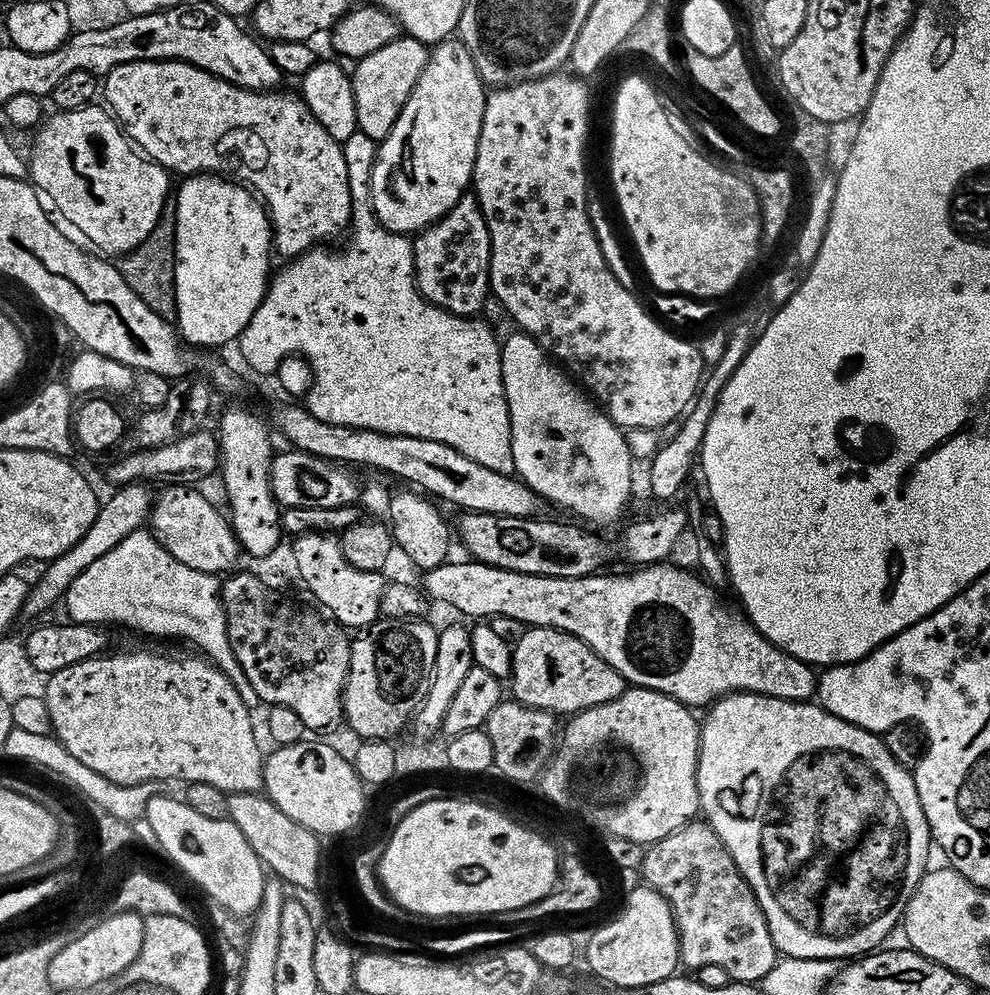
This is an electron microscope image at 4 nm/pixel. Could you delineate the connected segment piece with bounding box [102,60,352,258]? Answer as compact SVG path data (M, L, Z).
M143 60L142 62L126 62L122 66L114 66L102 80L102 100L107 105L113 116L116 117L121 128L124 129L129 140L143 155L156 164L167 168L169 173L180 172L181 177L195 176L197 174L215 174L229 180L235 180L247 186L255 195L259 196L264 207L268 210L268 221L272 223L272 242L277 257L288 256L295 258L307 252L309 248L332 242L340 231L347 229L352 223L352 203L350 202L350 182L346 170L346 154L341 141L330 138L330 133L318 118L306 106L306 102L299 95L291 96L285 90L269 90L267 92L255 92L234 86L222 78L218 78L213 72L202 70L193 64L187 64L181 60Z

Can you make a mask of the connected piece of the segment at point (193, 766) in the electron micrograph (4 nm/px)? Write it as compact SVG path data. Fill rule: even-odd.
M140 648L137 652L112 652L109 651L107 654L101 654L98 656L91 656L86 658L82 662L78 662L74 666L66 666L62 670L51 673L49 678L49 685L46 687L46 694L44 696L44 702L46 704L46 710L49 711L49 722L51 724L51 731L54 733L57 740L60 741L62 746L66 746L66 750L70 750L70 754L74 754L74 758L78 758L78 762L82 762L85 766L90 766L91 770L97 771L102 777L108 779L112 783L118 785L133 785L146 783L148 781L157 782L169 782L174 778L189 780L191 782L210 782L210 786L218 786L218 790L222 790L226 793L242 792L245 791L246 784L244 784L244 776L256 776L256 778L263 777L264 774L264 762L265 757L260 756L260 744L256 741L256 732L252 729L252 716L248 713L248 708L245 697L238 694L238 690L230 682L230 678L220 668L216 667L211 660L205 658L200 654L192 654L196 656L171 656L168 652L147 652L146 649Z

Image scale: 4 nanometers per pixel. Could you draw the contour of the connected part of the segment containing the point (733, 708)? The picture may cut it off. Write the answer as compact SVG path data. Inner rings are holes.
M734 692L721 696L707 709L708 717L702 720L700 729L700 761L696 763L696 785L700 795L700 812L703 819L716 831L718 838L726 846L726 850L734 858L738 870L746 878L752 888L756 900L762 906L764 917L770 930L770 938L774 942L777 953L790 959L818 959L844 962L849 958L859 958L873 950L893 931L884 920L884 924L872 924L868 932L856 932L856 936L848 936L848 940L820 940L820 936L808 936L804 928L796 928L780 908L776 908L776 900L768 896L768 888L764 888L764 876L760 876L760 848L756 848L756 820L752 820L752 812L756 812L756 804L760 804L760 796L764 796L764 788L772 788L776 784L776 776L792 764L792 756L800 756L800 752L808 752L808 748L848 748L848 752L860 752L860 756L868 756L872 760L872 768L884 776L884 784L892 788L892 796L900 800L900 808L904 808L904 820L908 820L908 832L912 832L912 868L908 872L925 872L929 867L928 851L933 851L932 831L926 822L926 814L922 810L922 802L918 798L915 775L905 765L897 762L894 754L886 750L883 739L875 736L868 728L859 728L857 724L846 722L834 714L830 714L816 702L783 700L766 697L750 692Z

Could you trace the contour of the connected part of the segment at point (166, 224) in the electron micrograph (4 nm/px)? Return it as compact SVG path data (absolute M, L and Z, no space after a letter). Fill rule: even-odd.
M165 203L162 214L158 218L158 222L154 226L154 230L150 230L150 234L146 234L146 238L138 246L134 246L134 250L123 253L119 257L118 267L122 278L126 278L126 282L130 286L130 290L134 290L134 294L138 294L138 298L142 298L142 302L146 302L146 306L150 306L150 310L154 310L154 314L158 314L163 320L172 322L176 319L176 205L175 203Z

